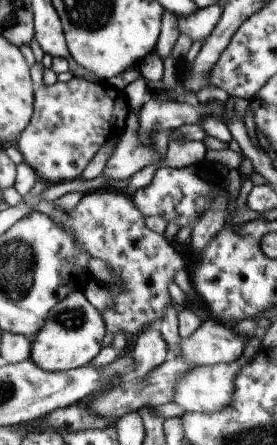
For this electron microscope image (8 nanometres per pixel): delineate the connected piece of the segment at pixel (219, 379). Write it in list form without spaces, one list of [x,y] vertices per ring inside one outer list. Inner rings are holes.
[[[254,335],[243,348],[243,352],[230,363],[219,363],[212,365],[197,365],[191,372],[183,374],[175,386],[173,386],[172,402],[180,406],[185,411],[197,412],[219,412],[221,408],[227,408],[231,394],[233,394],[233,378],[237,370],[256,353],[260,346],[260,335]]]

